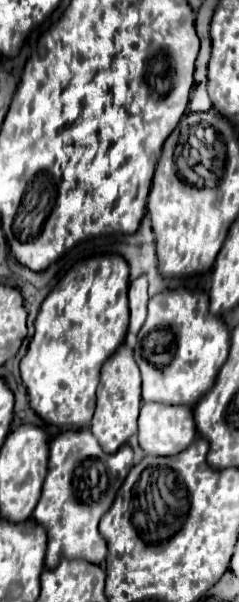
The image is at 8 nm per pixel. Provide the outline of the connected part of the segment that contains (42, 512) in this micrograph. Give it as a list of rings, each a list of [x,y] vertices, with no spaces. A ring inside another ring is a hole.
[[[70,429],[52,439],[48,477],[42,487],[42,497],[32,513],[48,533],[48,569],[54,569],[62,559],[86,559],[96,565],[106,559],[106,541],[98,533],[98,521],[110,509],[116,491],[126,479],[132,467],[132,455],[128,443],[116,453],[104,453],[90,429]]]

